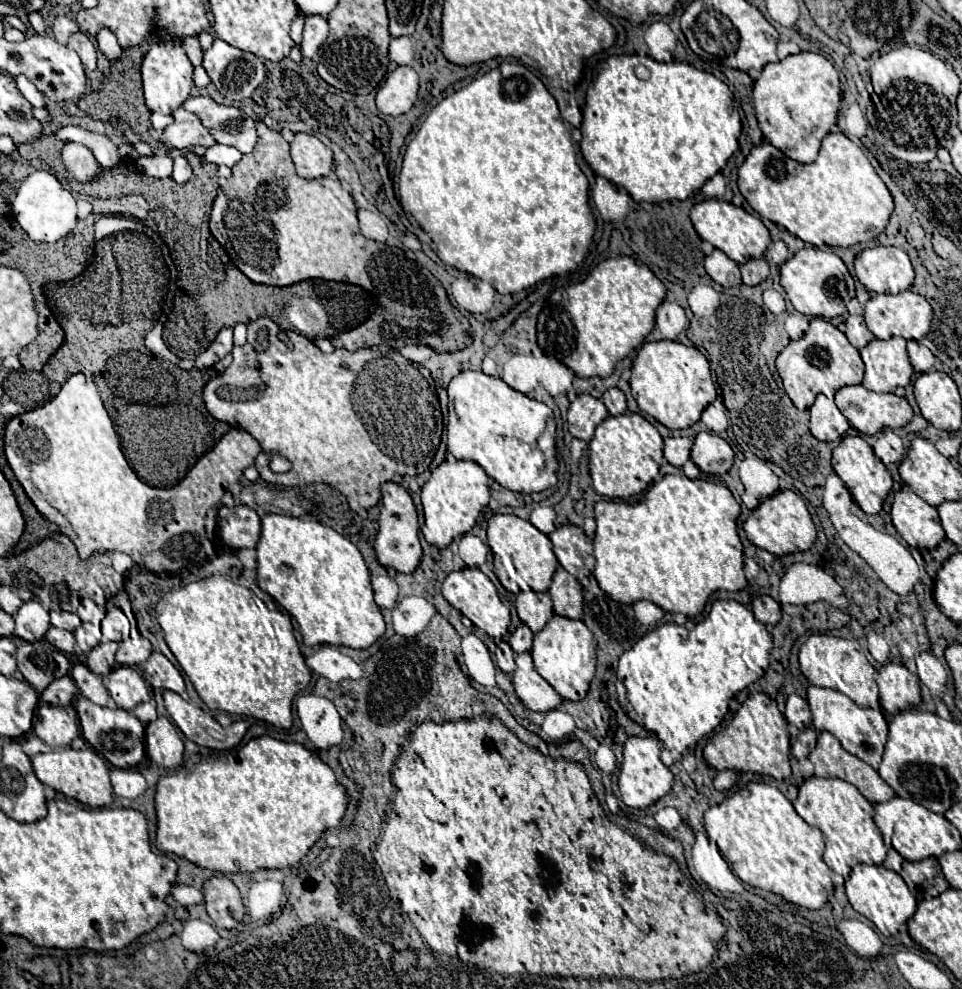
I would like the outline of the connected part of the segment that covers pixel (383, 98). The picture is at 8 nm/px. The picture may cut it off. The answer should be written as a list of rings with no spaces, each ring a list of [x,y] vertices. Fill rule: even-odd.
[[[398,67],[388,75],[386,83],[378,89],[376,107],[386,115],[404,115],[408,113],[418,97],[418,73],[410,67]]]

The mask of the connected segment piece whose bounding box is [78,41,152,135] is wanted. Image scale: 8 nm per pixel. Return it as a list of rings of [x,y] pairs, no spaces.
[[[144,41],[138,47],[124,49],[122,57],[112,61],[110,75],[102,81],[102,89],[94,91],[94,93],[88,93],[88,95],[82,95],[78,99],[78,107],[82,111],[90,111],[90,115],[100,115],[100,111],[104,111],[104,115],[118,115],[120,121],[128,123],[130,129],[134,133],[138,133],[138,135],[150,131],[152,129],[152,123],[150,123],[150,115],[152,113],[142,103],[144,101],[144,93],[142,93],[142,81],[140,81],[140,63],[142,63],[146,51],[148,51],[148,41]]]

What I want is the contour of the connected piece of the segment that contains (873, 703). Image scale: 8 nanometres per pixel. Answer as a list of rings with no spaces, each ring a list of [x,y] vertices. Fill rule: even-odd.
[[[812,635],[800,647],[800,669],[802,675],[816,687],[836,689],[848,695],[858,707],[880,709],[878,701],[878,687],[876,687],[876,669],[868,663],[860,643],[856,639],[838,639],[832,635]]]

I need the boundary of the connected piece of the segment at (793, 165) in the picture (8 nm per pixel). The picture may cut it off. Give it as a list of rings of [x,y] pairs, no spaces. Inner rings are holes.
[[[830,133],[822,141],[820,155],[814,163],[802,165],[790,157],[786,157],[782,151],[772,147],[770,143],[762,143],[750,151],[742,167],[738,169],[738,187],[744,199],[750,203],[750,207],[770,219],[776,225],[786,227],[792,235],[802,239],[804,243],[812,243],[816,247],[832,245],[832,247],[852,247],[856,243],[868,243],[876,239],[884,227],[888,225],[888,219],[894,211],[892,195],[884,181],[876,175],[874,167],[870,165],[864,151],[854,145],[844,133]]]

